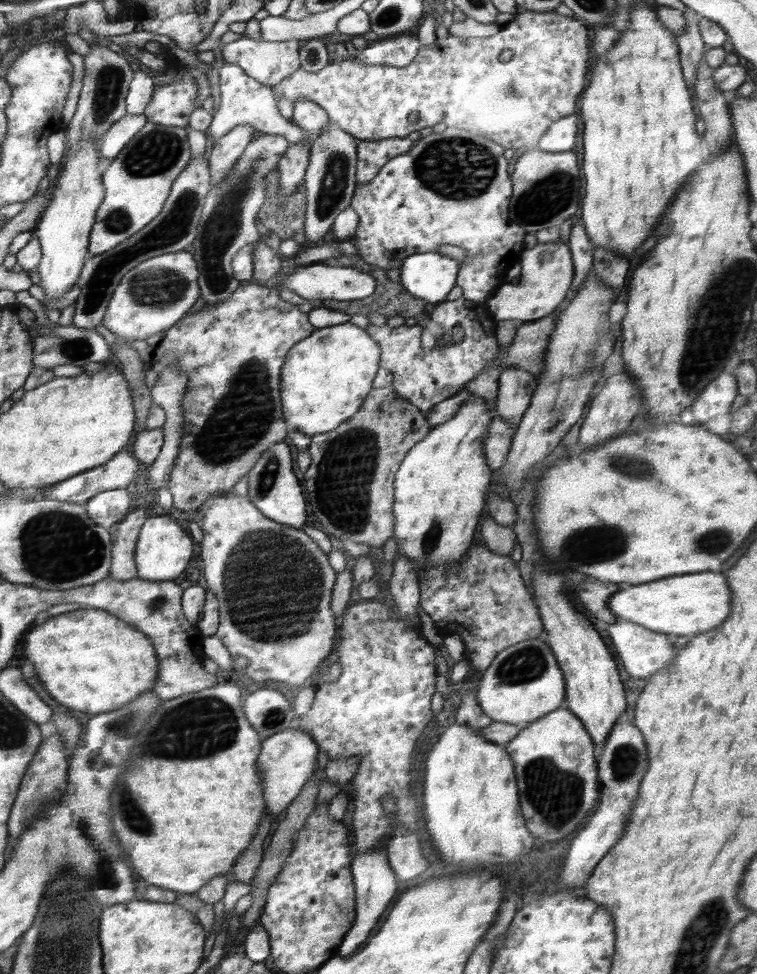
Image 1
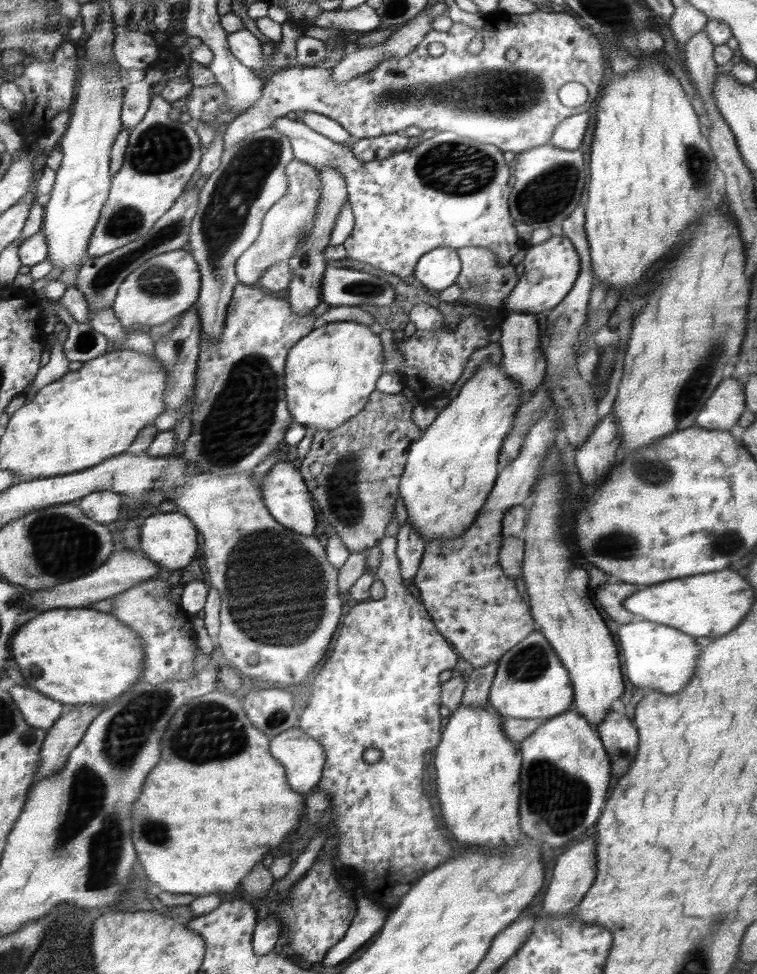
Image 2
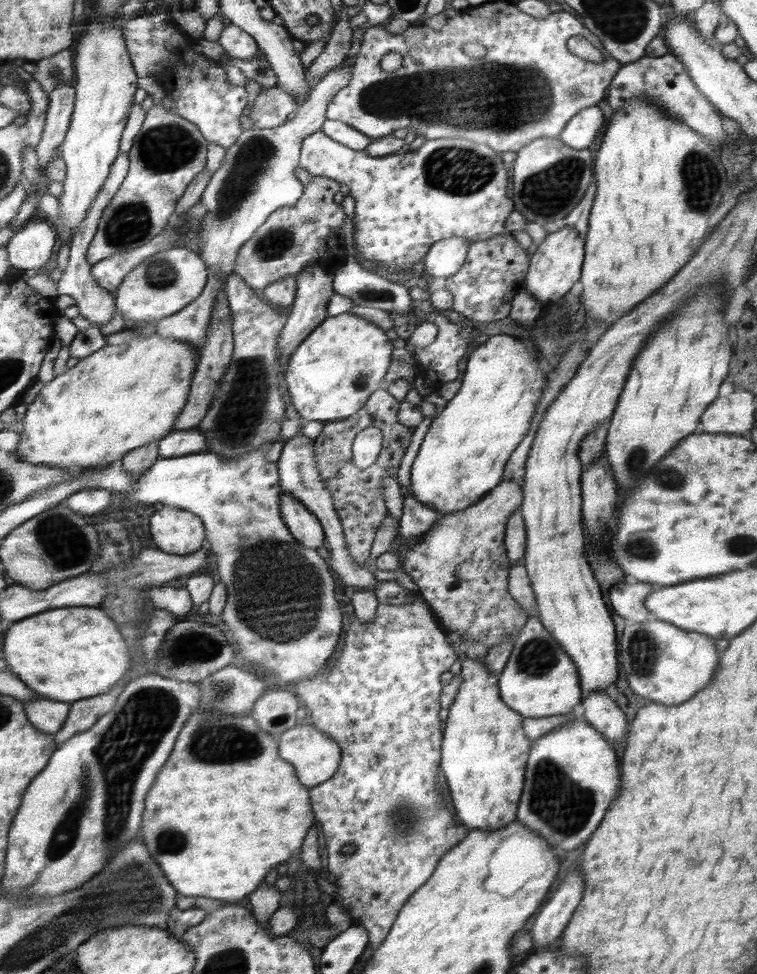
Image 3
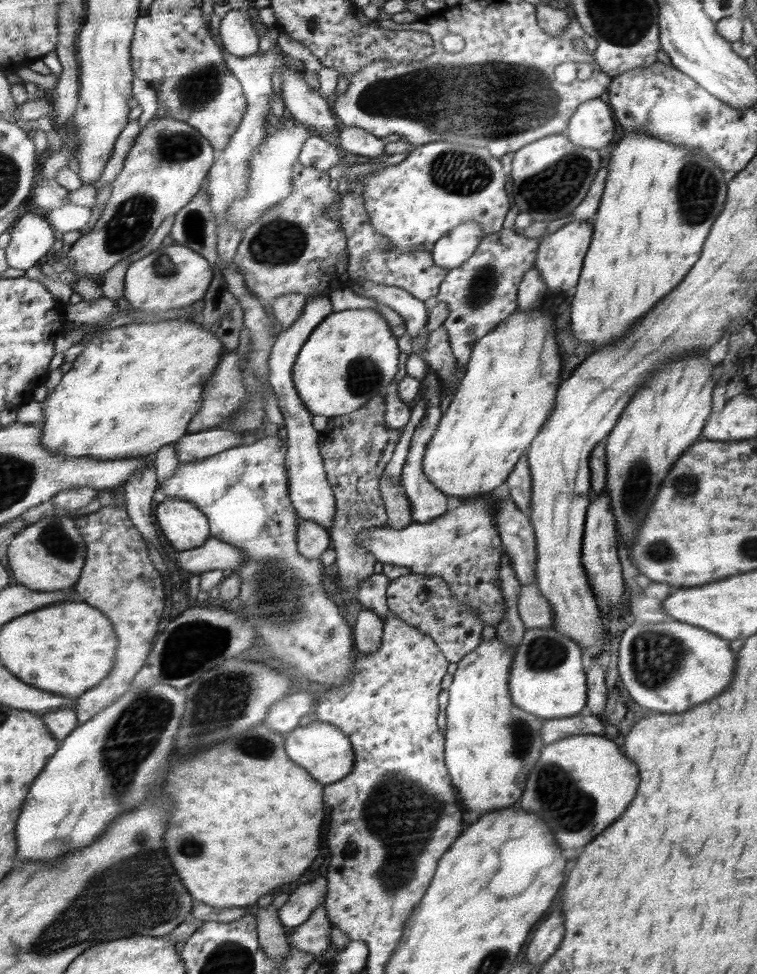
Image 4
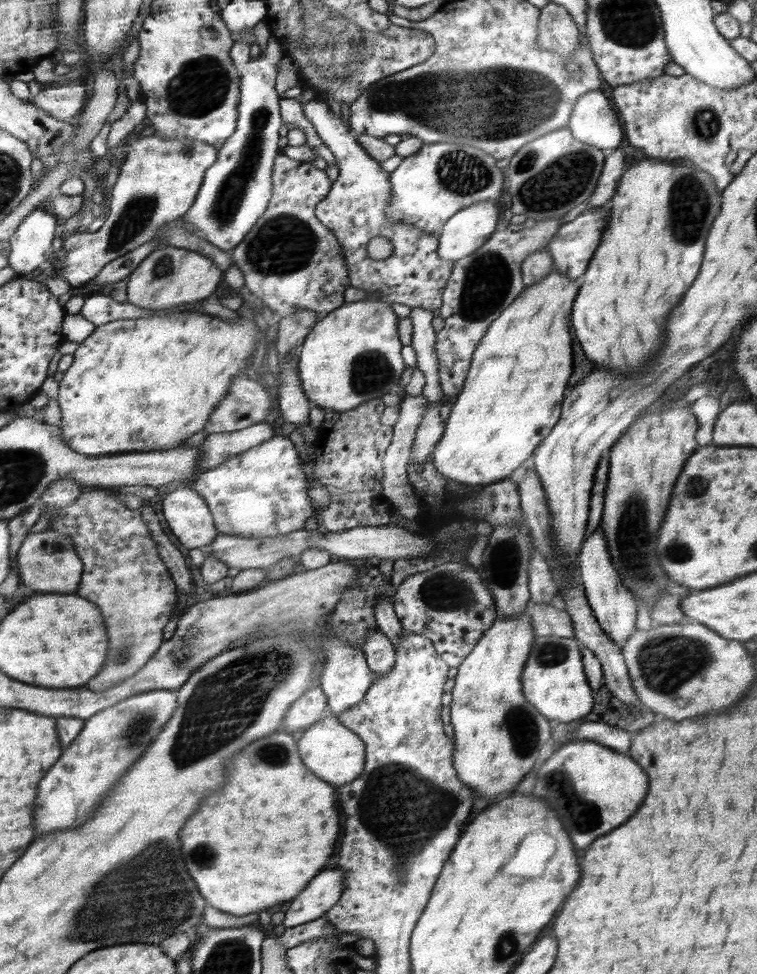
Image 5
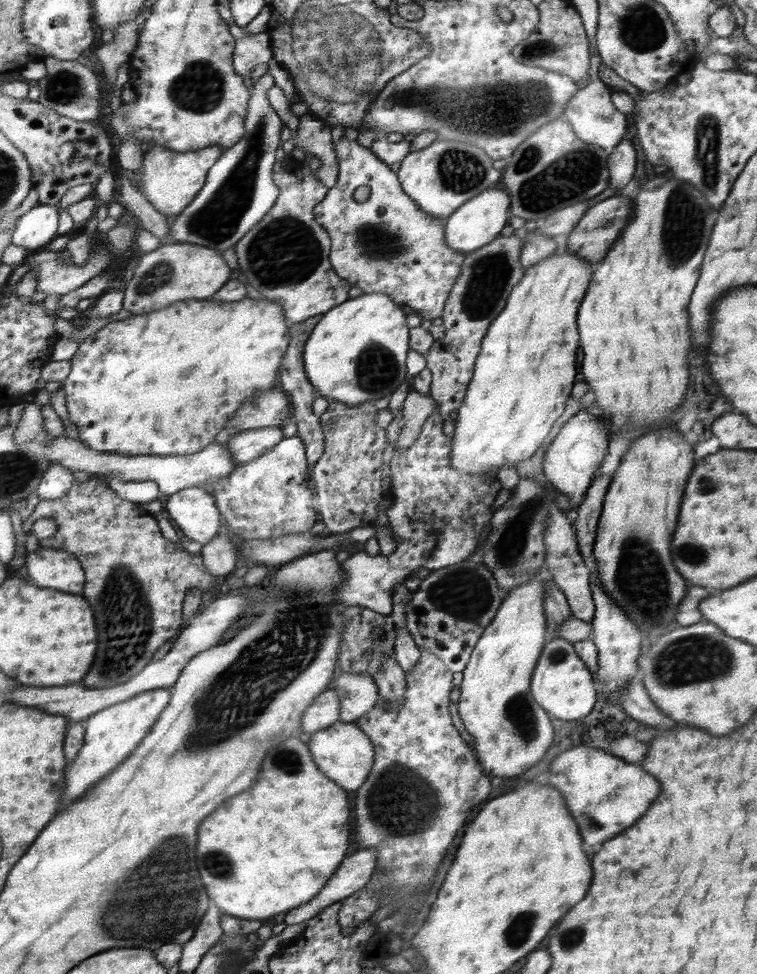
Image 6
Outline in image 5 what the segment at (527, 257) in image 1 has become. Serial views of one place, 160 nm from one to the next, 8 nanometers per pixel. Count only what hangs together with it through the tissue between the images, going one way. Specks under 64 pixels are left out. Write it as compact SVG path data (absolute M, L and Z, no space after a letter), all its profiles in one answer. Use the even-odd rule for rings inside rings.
M602 205L586 209L574 220L561 225L560 230L553 239L547 244L546 248L554 261L554 270L569 276L571 279L578 279L585 274L592 262L593 255L601 244L601 236L606 230L606 224L609 224L610 206Z

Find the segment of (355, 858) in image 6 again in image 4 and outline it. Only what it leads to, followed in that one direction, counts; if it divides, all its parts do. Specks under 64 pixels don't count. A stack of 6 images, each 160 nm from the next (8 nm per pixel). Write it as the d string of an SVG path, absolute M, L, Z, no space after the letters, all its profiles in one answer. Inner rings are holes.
M316 878L310 884L300 886L284 906L280 908L279 919L286 930L294 929L306 922L312 912L324 901L327 893L326 878Z

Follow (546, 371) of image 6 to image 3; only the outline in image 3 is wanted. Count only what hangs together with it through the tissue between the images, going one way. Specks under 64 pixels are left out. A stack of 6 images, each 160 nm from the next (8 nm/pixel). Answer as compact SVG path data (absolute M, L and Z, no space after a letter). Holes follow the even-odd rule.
M503 333L478 342L467 358L462 382L442 412L433 417L410 473L410 490L416 500L432 507L440 517L473 507L501 482L508 458L530 429L530 421L546 388L546 372L520 338Z

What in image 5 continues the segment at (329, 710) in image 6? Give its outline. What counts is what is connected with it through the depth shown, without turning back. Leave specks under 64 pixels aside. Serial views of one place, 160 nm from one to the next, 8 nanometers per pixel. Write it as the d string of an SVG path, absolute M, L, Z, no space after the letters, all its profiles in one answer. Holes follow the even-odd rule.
M319 686L307 691L286 711L283 730L292 734L316 724L320 718L323 718L324 710L328 710L326 697L325 692L322 692Z

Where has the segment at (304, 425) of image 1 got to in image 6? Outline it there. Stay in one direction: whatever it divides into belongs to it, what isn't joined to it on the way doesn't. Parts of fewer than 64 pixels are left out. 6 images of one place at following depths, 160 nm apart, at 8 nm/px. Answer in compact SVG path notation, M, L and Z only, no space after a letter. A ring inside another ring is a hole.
M363 293L322 316L305 344L303 362L315 391L347 405L388 398L406 374L408 320L400 305L384 293Z

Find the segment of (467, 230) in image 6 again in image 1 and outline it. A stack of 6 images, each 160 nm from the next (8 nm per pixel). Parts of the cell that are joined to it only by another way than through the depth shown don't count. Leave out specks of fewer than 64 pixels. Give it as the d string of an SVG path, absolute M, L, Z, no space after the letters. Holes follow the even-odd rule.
M438 251L418 252L404 259L400 267L401 283L411 296L425 304L444 302L456 286L458 263Z

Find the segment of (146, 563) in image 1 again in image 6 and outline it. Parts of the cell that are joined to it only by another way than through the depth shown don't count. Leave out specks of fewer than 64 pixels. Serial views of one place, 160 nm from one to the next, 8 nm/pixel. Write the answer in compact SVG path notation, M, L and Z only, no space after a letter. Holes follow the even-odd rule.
M188 487L169 496L165 515L178 524L184 536L204 546L219 534L221 513L216 505L207 487Z

